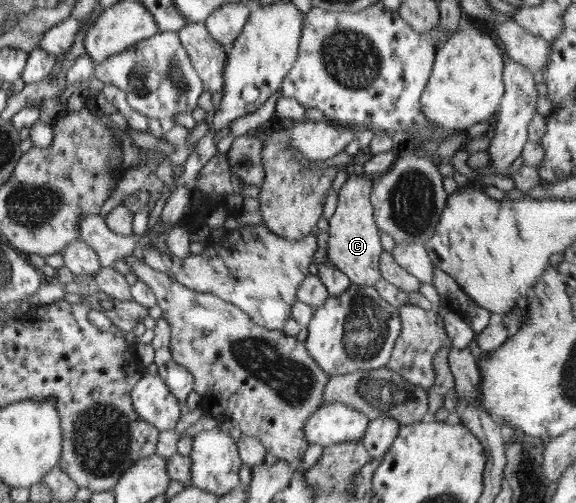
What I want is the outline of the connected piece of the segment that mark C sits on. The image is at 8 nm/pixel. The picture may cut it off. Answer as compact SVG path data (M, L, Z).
M365 174L347 177L338 194L336 211L328 220L327 257L344 275L348 276L351 283L356 285L371 286L382 278L380 256L383 250L379 229L373 216L374 208L370 201L375 178Z

